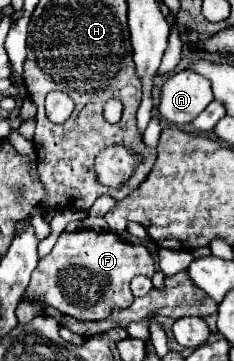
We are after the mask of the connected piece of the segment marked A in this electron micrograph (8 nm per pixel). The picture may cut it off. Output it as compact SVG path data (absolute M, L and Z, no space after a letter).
M179 71L161 89L159 115L173 125L191 123L213 101L211 81L195 71Z

